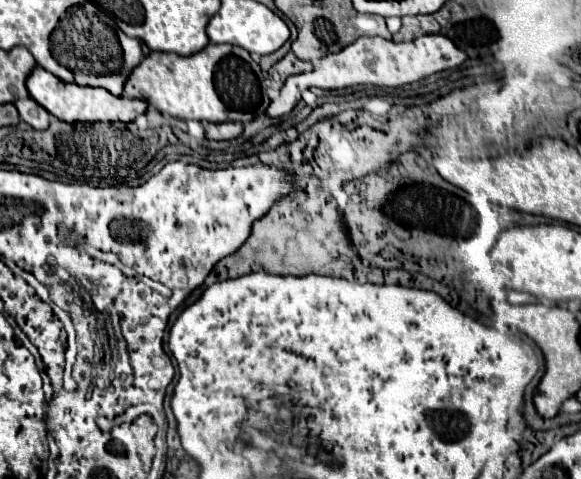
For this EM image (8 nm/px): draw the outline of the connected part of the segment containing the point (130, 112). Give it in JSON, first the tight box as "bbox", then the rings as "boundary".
{"bbox":[26,67,146,123],"boundary":[[[34,67],[30,77],[26,79],[26,87],[30,91],[30,97],[38,101],[46,111],[50,111],[54,117],[66,123],[76,123],[76,121],[134,121],[140,113],[146,111],[146,101],[136,101],[136,99],[124,99],[116,97],[106,89],[100,87],[80,87],[76,83],[64,83],[56,75],[44,71],[42,67]]]}

